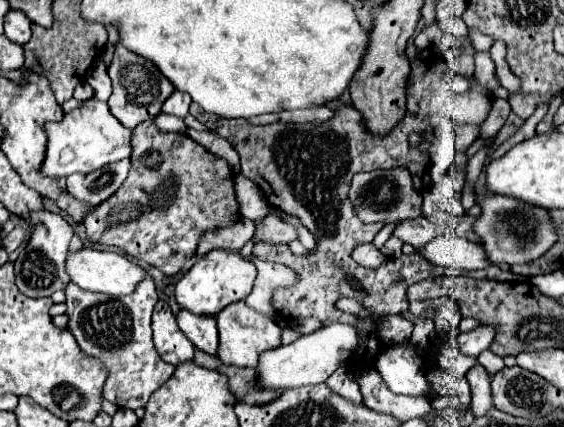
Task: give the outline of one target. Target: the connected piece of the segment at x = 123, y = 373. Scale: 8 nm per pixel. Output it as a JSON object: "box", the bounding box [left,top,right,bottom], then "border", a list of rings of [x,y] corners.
{"box":[67,276,175,410],"border":[[[145,276],[145,280],[137,286],[137,292],[133,292],[133,296],[119,296],[119,298],[111,298],[105,294],[95,294],[95,292],[87,292],[77,288],[77,284],[69,284],[67,290],[67,316],[69,316],[69,330],[75,336],[77,344],[81,346],[81,350],[85,350],[89,356],[99,358],[107,368],[109,368],[109,378],[105,382],[105,398],[113,404],[117,404],[119,408],[129,408],[129,410],[137,410],[137,408],[145,408],[149,396],[161,386],[165,384],[173,372],[175,366],[165,364],[159,356],[157,350],[153,348],[153,338],[151,338],[151,312],[153,306],[157,304],[157,292],[155,292],[155,284],[151,280],[151,276]]]}

